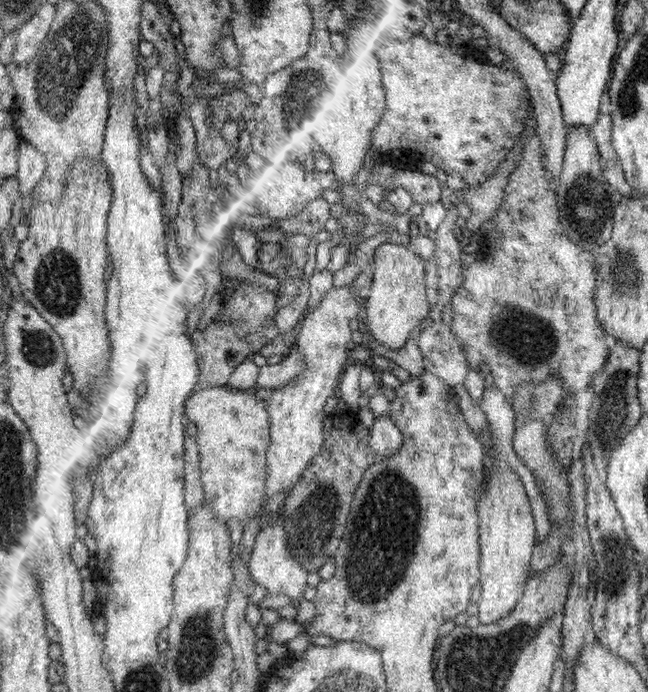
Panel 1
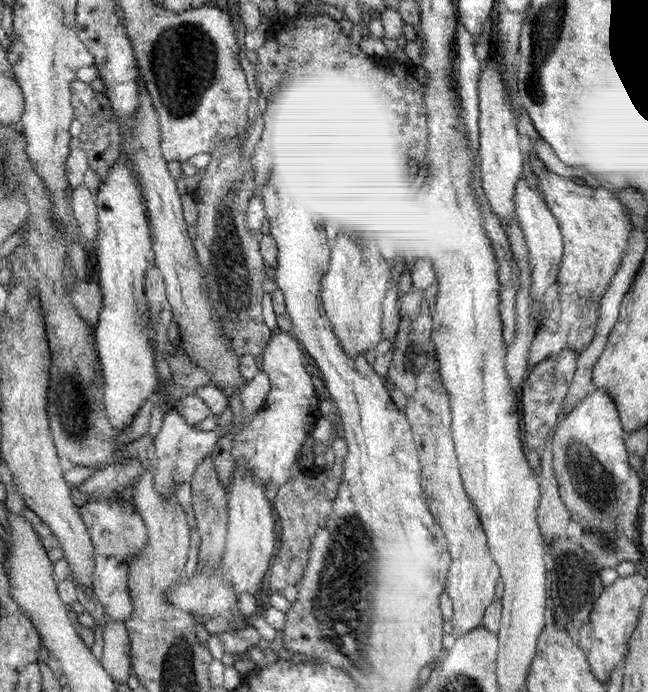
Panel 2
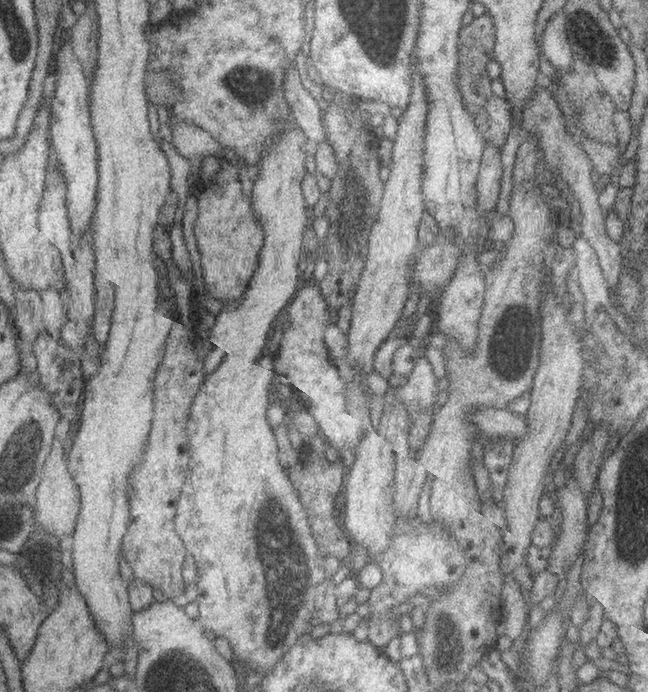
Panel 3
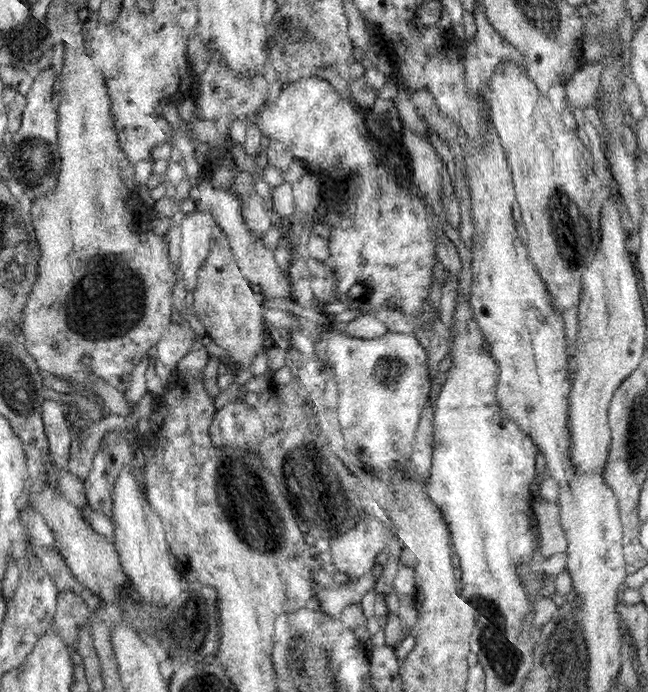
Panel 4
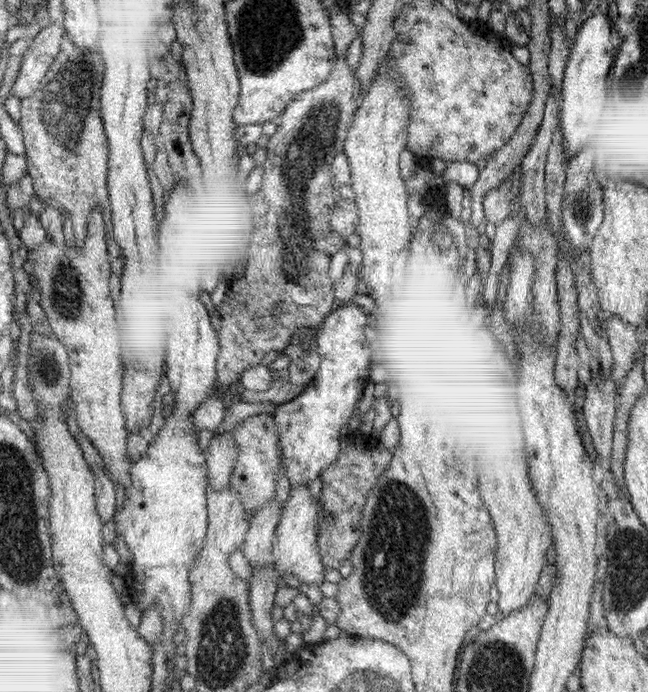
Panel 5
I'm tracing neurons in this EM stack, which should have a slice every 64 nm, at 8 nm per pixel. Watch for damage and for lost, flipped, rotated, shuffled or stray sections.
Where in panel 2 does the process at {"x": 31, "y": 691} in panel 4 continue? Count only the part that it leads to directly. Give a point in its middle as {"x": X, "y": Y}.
{"x": 559, "y": 682}

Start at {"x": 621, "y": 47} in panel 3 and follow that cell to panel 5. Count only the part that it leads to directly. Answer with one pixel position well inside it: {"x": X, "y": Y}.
{"x": 37, "y": 60}

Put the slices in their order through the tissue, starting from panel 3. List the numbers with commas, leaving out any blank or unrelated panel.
3, 2, 5, 1, 4

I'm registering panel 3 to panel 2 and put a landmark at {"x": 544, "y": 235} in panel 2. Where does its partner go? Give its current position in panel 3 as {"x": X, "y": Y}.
{"x": 50, "y": 217}

